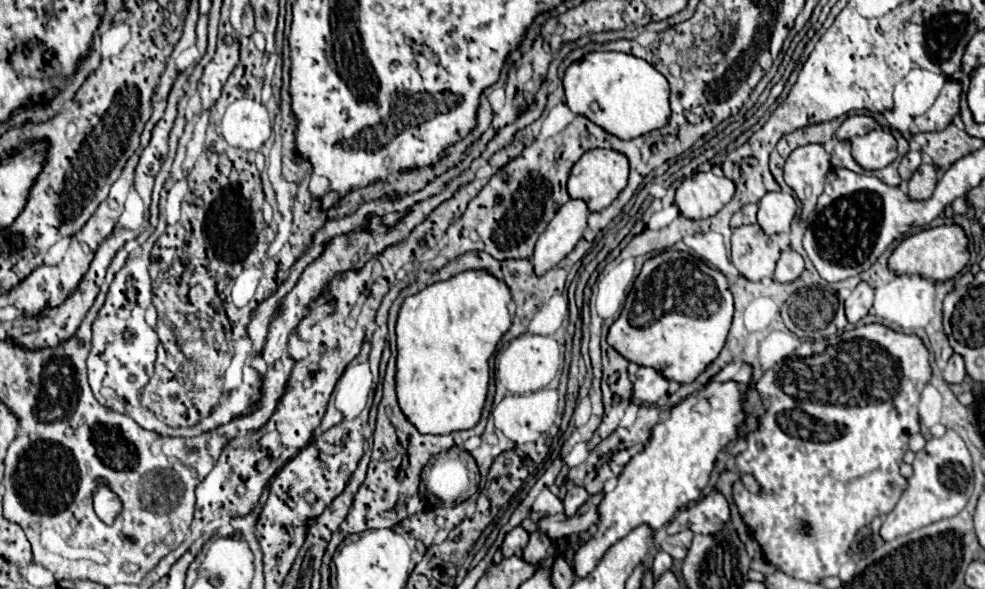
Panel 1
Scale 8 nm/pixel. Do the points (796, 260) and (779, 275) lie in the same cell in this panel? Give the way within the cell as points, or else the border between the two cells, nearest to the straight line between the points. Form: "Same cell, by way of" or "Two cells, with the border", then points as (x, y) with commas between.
Same cell, by way of (794, 259)

